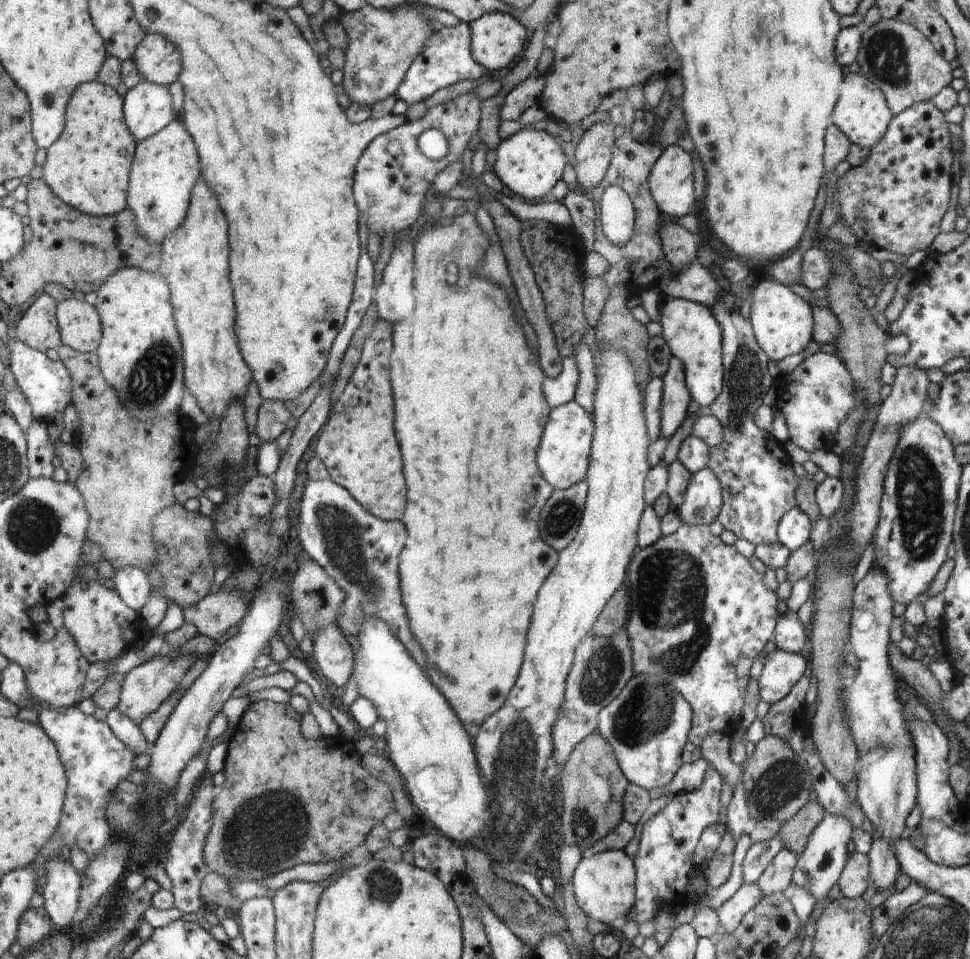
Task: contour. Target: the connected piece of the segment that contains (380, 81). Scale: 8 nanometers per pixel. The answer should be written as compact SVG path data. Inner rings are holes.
M408 2L394 10L375 9L363 4L355 11L343 12L336 21L343 26L349 42L343 67L344 91L351 103L369 106L396 95L410 64L435 32L422 10Z

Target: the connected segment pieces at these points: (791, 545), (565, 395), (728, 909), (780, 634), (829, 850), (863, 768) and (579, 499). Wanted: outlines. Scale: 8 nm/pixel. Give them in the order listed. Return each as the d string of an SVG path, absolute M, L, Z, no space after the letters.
M796 506L788 511L783 516L782 522L779 523L779 542L786 546L790 552L794 552L808 542L810 530L812 530L810 518Z
M574 357L562 359L561 371L556 378L544 376L543 392L552 408L573 400L578 381L579 370Z
M756 882L743 883L716 911L720 925L726 932L734 932L747 912L750 912L760 900L762 900L760 886Z
M787 610L784 614L780 614L773 640L778 649L786 652L802 652L802 648L806 646L806 632L802 623L797 612Z
M827 814L814 828L814 832L808 837L804 852L798 856L799 862L796 863L792 875L792 885L806 888L814 896L816 903L822 902L832 890L832 886L838 882L842 869L846 866L850 855L848 842L851 838L853 838L853 828L848 818L844 818L842 814Z
M873 562L854 591L848 648L858 658L858 670L856 677L849 680L844 689L844 704L847 705L852 736L860 748L856 771L857 803L874 826L874 839L867 856L870 878L880 892L890 892L895 888L900 866L894 844L906 837L906 818L914 810L918 796L915 740L912 740L904 705L900 702L899 685L889 663L892 604L888 576Z
M586 482L574 484L566 490L555 490L540 512L540 538L558 553L575 540L586 510Z

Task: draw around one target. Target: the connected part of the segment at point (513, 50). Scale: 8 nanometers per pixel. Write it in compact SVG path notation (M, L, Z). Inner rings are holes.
M485 13L469 26L472 58L488 73L506 68L524 50L526 30L511 13Z

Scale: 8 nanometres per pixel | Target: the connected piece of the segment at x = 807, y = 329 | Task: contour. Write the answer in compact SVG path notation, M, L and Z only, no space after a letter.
M762 280L753 287L750 320L754 326L755 339L776 362L780 362L788 354L804 352L804 348L812 340L814 310L806 300L775 280Z

